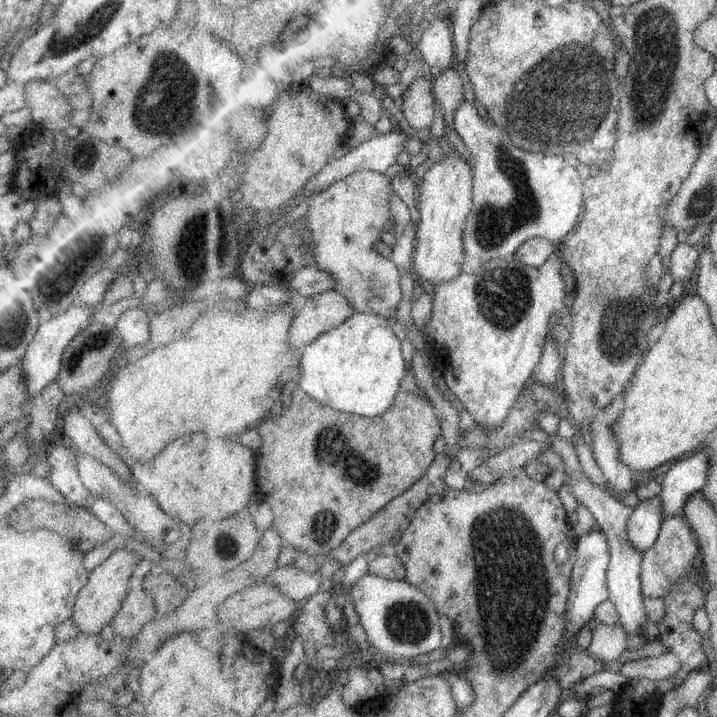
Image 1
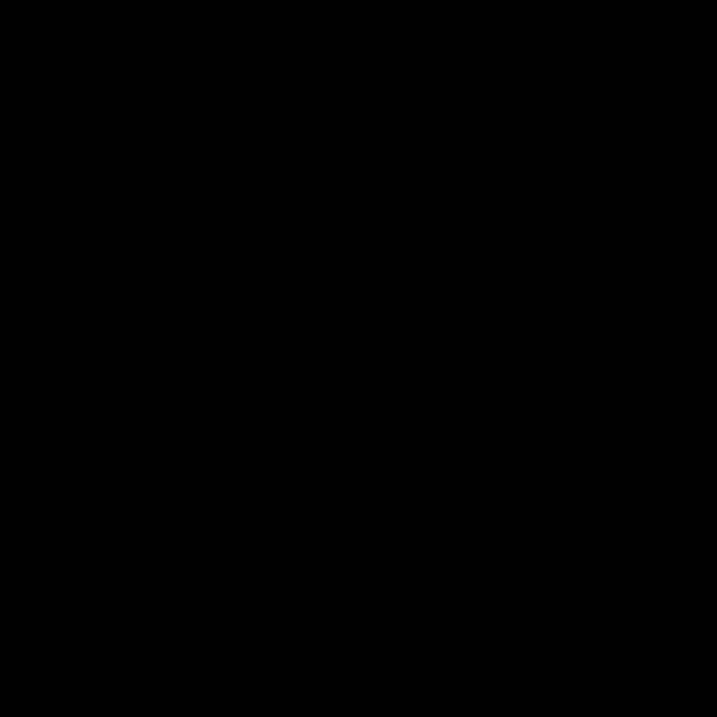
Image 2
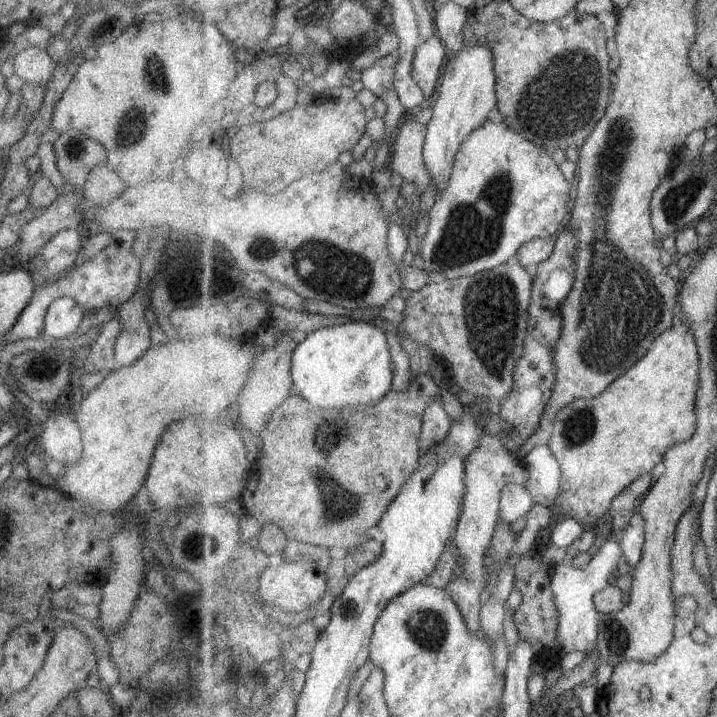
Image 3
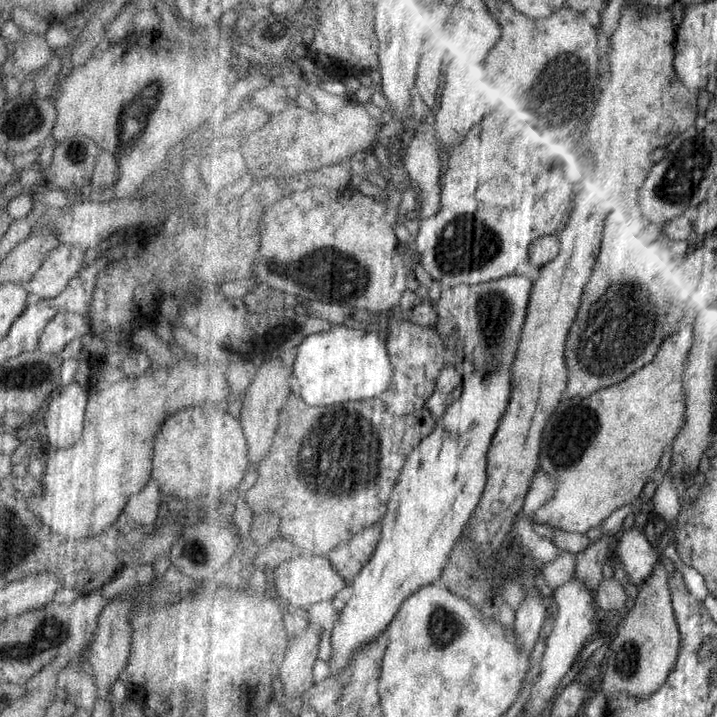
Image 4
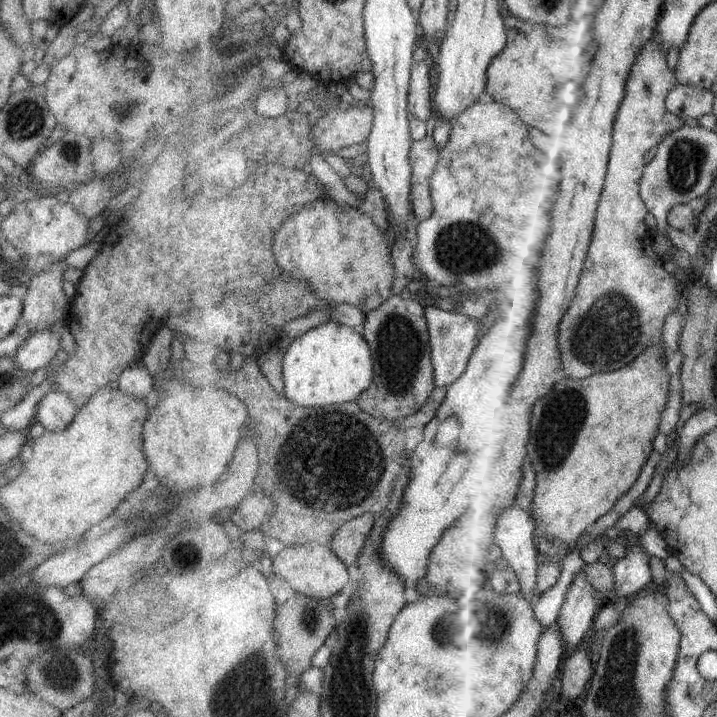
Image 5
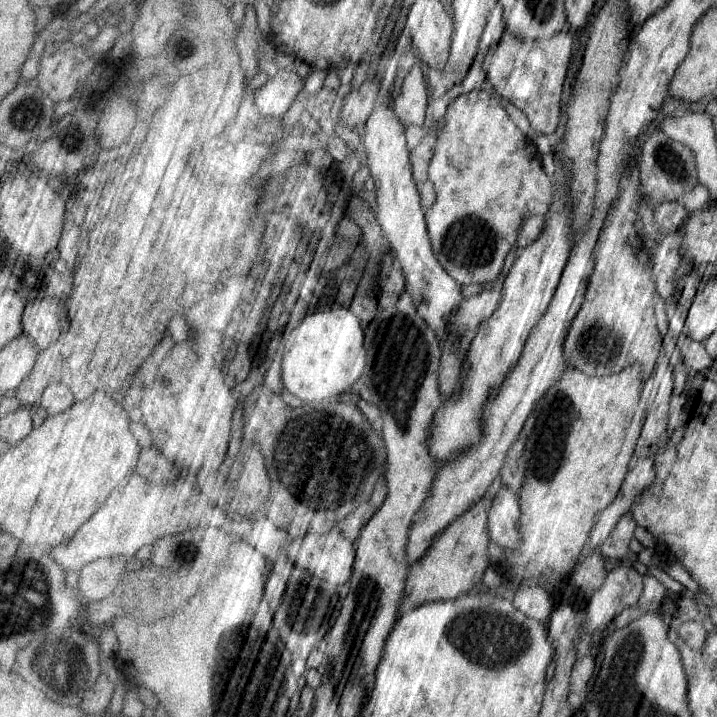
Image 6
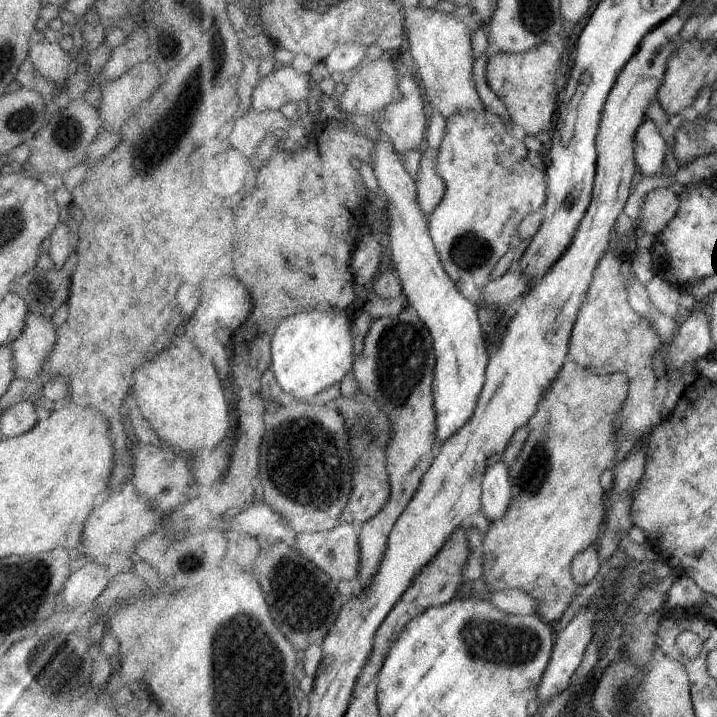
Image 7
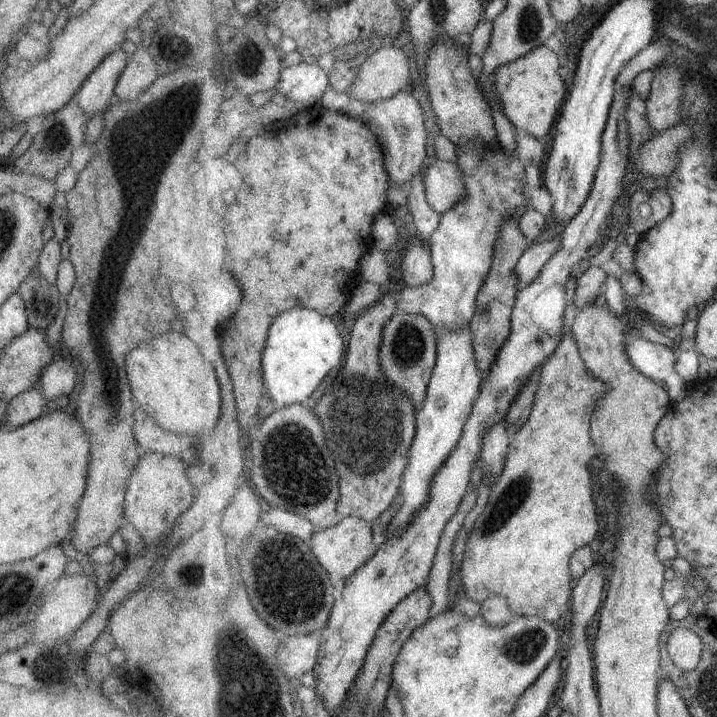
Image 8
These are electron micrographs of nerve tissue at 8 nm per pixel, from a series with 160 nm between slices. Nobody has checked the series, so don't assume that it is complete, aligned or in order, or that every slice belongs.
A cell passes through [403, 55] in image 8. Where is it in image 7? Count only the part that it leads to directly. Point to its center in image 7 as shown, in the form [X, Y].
[375, 85]

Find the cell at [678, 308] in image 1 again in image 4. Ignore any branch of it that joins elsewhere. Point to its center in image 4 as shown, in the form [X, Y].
[603, 449]

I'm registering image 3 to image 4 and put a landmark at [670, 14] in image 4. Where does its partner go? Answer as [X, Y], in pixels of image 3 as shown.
[675, 19]

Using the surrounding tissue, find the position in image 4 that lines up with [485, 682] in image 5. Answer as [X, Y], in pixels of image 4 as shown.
[492, 694]

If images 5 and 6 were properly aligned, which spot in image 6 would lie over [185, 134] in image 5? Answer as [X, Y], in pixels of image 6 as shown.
[186, 127]

